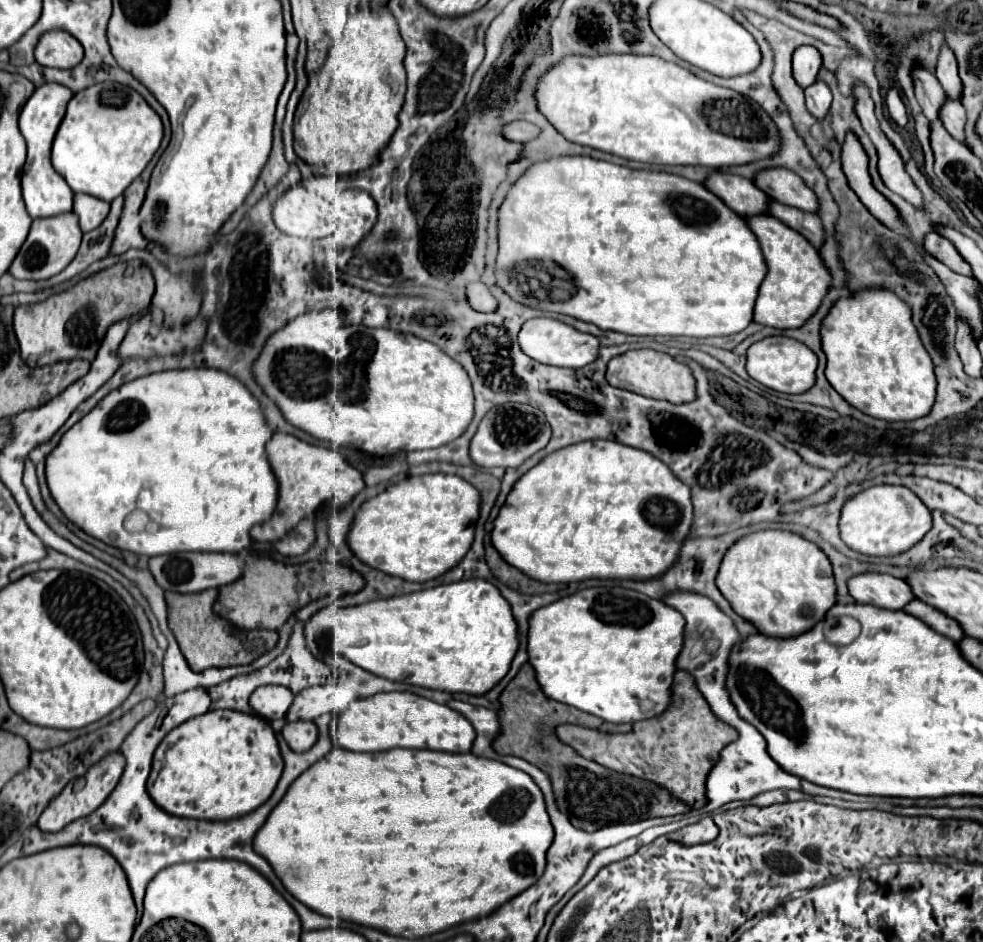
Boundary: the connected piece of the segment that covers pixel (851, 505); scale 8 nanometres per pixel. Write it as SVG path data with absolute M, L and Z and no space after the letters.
M875 485L847 499L847 503L841 507L839 527L841 539L851 549L865 555L887 557L907 551L917 541L921 541L923 535L931 529L931 513L927 505L907 487Z

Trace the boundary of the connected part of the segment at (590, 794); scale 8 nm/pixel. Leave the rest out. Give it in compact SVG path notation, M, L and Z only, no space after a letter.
M525 663L523 671L519 671L519 675L515 675L511 683L503 689L499 703L501 703L501 709L497 715L499 715L501 731L493 741L493 749L501 755L523 757L535 767L545 769L551 779L551 787L555 781L557 807L559 811L563 811L563 815L569 817L573 827L583 831L597 831L601 827L615 825L615 823L635 823L639 819L667 817L667 815L679 815L689 811L689 807L683 801L671 797L669 791L659 789L655 783L643 781L643 787L639 787L641 783L639 779L621 775L603 765L587 761L581 755L577 755L571 747L561 743L555 735L555 727L561 723L585 725L591 729L599 729L603 733L629 733L631 725L607 723L575 707L551 701L549 697L543 695L541 687L537 685L535 671L529 663Z

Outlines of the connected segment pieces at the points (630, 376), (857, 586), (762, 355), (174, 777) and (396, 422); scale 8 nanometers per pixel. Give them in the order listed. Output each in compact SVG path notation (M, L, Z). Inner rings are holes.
M635 349L627 351L623 355L617 355L609 361L607 367L607 381L613 387L627 389L633 393L639 393L643 397L651 399L665 399L669 403L689 403L697 397L695 389L695 377L691 369L679 361L675 361L671 355L655 351L655 349Z
M859 573L847 581L849 595L857 603L877 605L883 609L903 609L913 601L913 593L903 579L885 573Z
M775 335L775 337L765 337L757 343L753 343L747 349L747 373L749 377L753 377L755 381L759 381L761 385L779 391L779 393L803 393L807 389L813 387L815 383L815 369L817 369L817 357L811 349L807 349L807 345L783 337L783 335Z
M207 711L175 727L157 747L147 793L167 813L225 821L263 805L283 771L283 759L269 721L241 711Z
M327 309L325 311L309 311L307 315L299 315L295 319L291 319L291 323L283 325L279 331L275 331L271 335L271 339L267 339L263 351L259 353L259 359L255 361L255 367L251 367L251 371L255 371L255 381L259 383L259 387L263 389L263 393L275 401L275 405L281 409L283 417L297 429L303 429L305 433L313 435L315 439L321 441L329 441L333 447L355 447L359 451L365 451L369 455L393 455L401 451L415 451L415 449L435 449L441 447L453 439L457 439L469 425L471 417L473 417L473 389L471 389L471 381L465 373L465 369L453 361L447 353L443 353L437 345L419 339L411 333L401 333L401 331L393 331L393 329L375 329L375 327L365 327L365 325L339 325L333 331L333 337L327 335Z

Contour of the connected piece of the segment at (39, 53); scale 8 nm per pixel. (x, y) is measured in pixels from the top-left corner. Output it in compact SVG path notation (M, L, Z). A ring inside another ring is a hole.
M49 31L39 39L35 47L35 59L45 67L71 69L83 59L83 47L67 31Z

